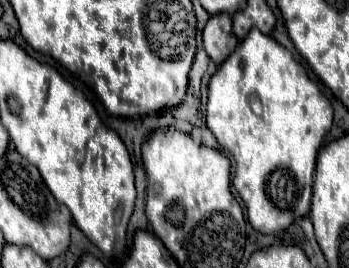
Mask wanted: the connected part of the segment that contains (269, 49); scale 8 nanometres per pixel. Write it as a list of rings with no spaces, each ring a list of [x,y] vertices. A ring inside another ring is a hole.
[[[251,29],[231,57],[215,71],[207,89],[207,127],[217,137],[219,147],[235,161],[233,185],[247,207],[253,229],[263,235],[287,229],[291,223],[307,215],[311,207],[311,183],[317,151],[333,123],[331,103],[293,55],[273,37],[263,35],[257,29]]]

